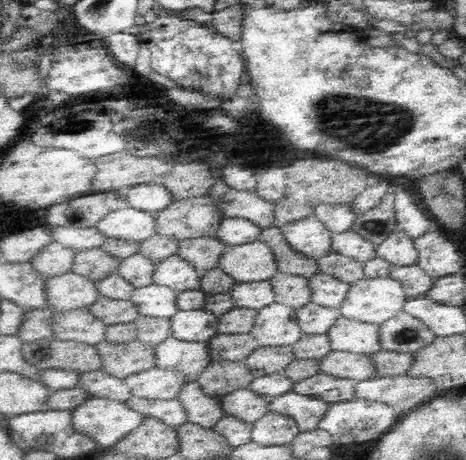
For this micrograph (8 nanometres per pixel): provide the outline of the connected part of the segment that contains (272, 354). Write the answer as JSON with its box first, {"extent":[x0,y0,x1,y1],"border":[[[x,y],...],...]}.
{"extent":[245,345,294,377],"border":[[[291,345],[260,346],[245,360],[254,377],[264,377],[284,371],[285,367],[294,360],[294,350]]]}

